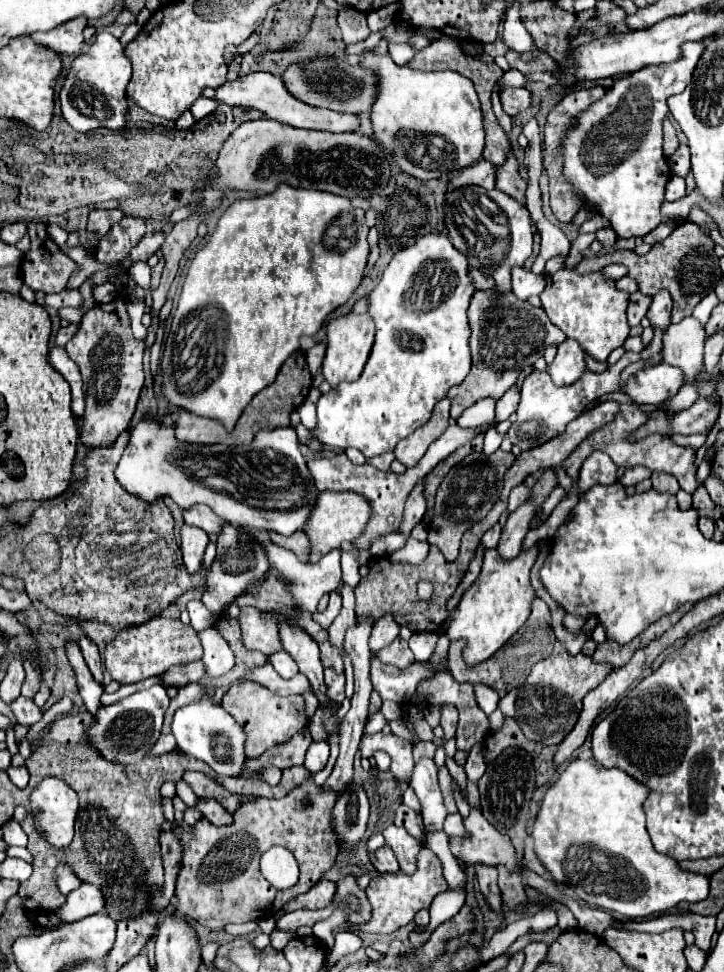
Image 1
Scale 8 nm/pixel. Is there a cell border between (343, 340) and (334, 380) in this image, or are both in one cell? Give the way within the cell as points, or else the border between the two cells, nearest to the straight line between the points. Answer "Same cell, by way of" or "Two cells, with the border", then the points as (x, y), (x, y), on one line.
Same cell, by way of (345, 360)

